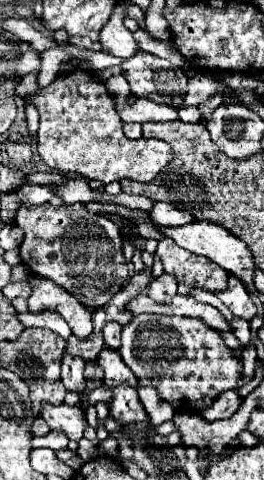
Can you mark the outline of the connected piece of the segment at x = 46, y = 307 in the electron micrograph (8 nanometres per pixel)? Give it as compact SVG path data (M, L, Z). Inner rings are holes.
M29 277L29 283L33 287L33 293L29 297L31 313L55 311L69 323L75 337L85 339L91 333L91 329L93 329L91 313L71 293L63 291L63 287L59 287L57 283L53 283L49 279L43 279L43 277Z

